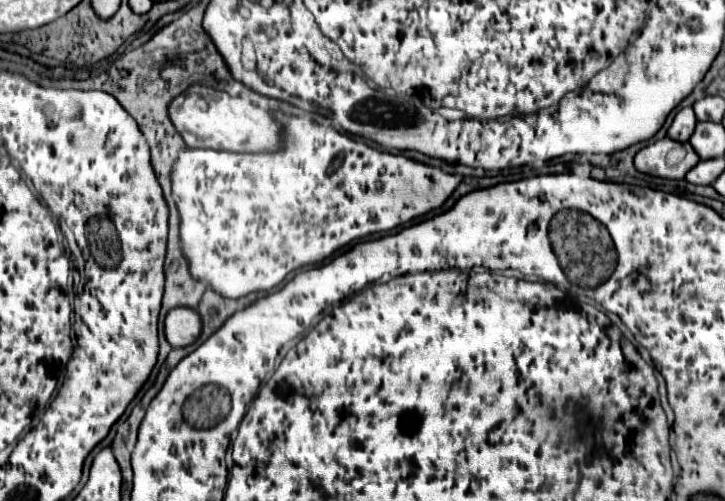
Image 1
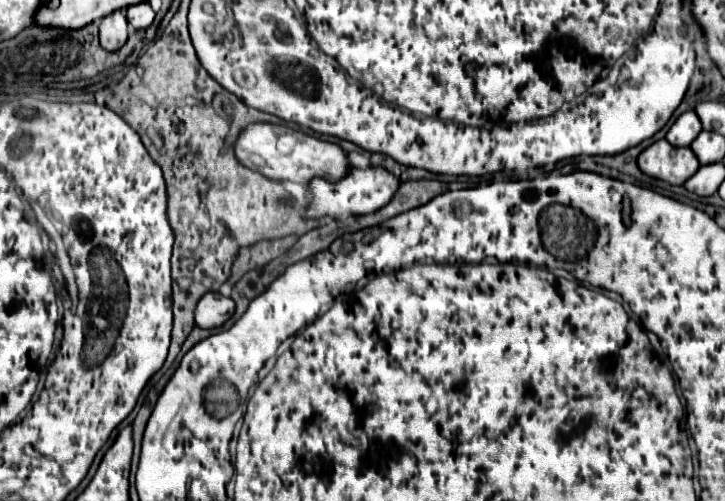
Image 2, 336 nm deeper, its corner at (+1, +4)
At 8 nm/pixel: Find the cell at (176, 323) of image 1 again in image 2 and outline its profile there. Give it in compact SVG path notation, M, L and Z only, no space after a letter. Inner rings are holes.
M208 292L200 298L196 306L196 326L200 328L218 328L234 314L236 304L230 296L220 292Z

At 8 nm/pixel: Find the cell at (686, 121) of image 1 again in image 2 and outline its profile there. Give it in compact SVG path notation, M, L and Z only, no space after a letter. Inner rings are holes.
M694 110L690 112L684 112L674 124L672 128L668 130L666 134L666 140L672 144L672 146L690 146L690 142L702 132L702 124L700 124L700 118L696 116Z

